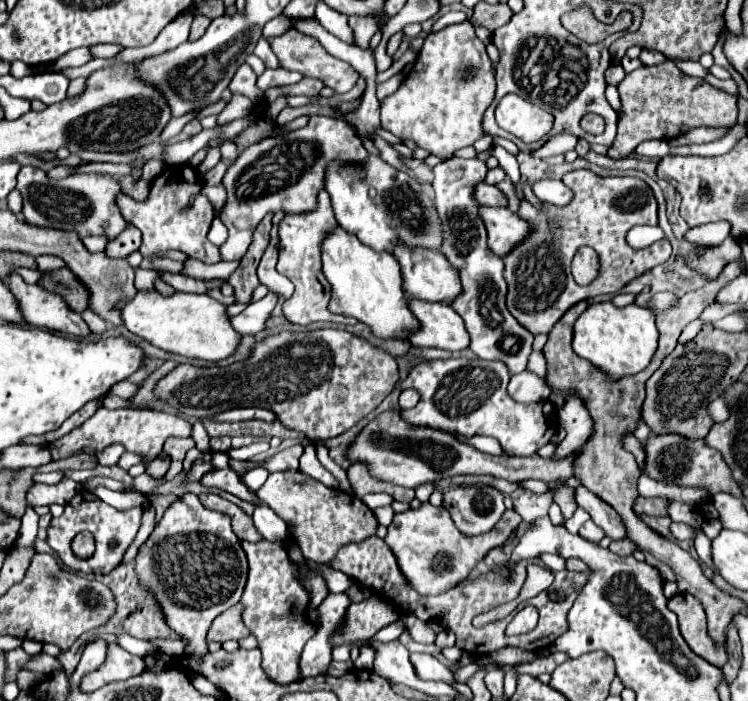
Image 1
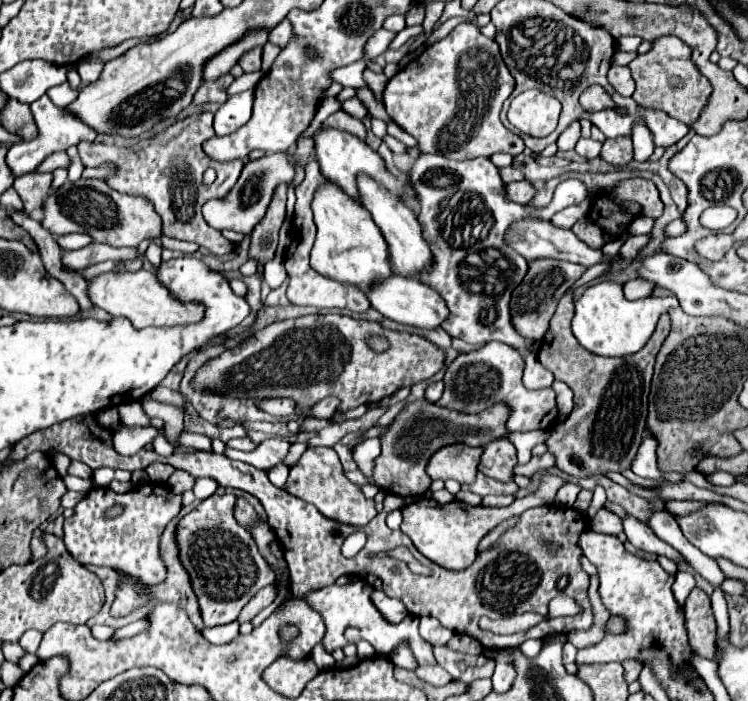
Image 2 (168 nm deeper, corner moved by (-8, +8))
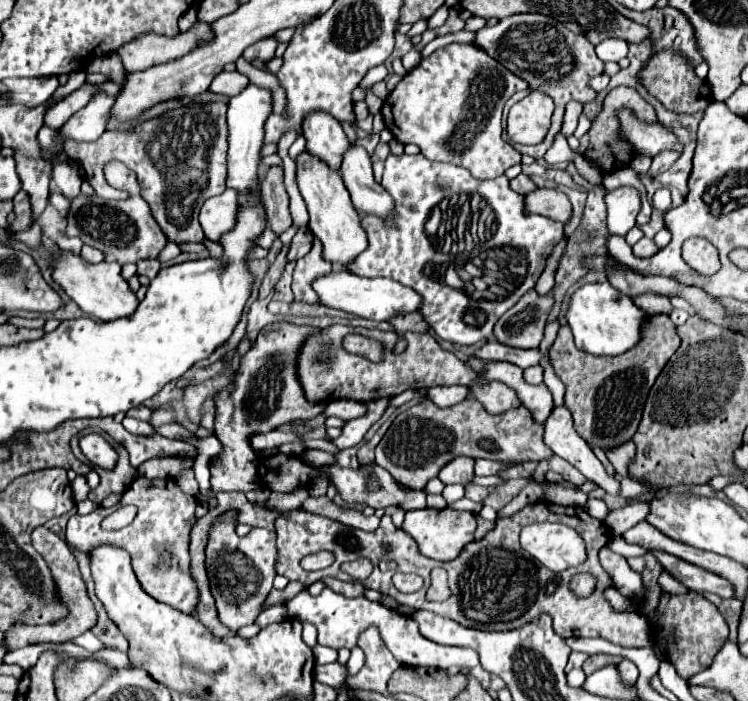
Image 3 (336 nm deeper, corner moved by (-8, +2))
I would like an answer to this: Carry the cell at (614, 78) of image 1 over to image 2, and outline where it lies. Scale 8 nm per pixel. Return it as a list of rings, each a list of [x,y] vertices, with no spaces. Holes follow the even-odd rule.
[[[612,66],[608,72],[608,82],[622,96],[632,96],[634,92],[634,80],[630,76],[628,66]]]

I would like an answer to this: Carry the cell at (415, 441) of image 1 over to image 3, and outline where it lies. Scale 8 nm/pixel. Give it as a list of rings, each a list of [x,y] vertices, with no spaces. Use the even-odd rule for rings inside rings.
[[[466,456],[454,458],[452,462],[448,462],[440,470],[438,478],[444,484],[462,484],[462,486],[466,486],[474,478],[474,458],[466,458]]]

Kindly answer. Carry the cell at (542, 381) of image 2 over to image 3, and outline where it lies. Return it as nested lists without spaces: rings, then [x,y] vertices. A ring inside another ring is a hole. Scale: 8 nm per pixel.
[[[530,366],[530,368],[526,368],[524,370],[524,378],[526,378],[526,382],[528,384],[542,384],[542,380],[544,380],[544,370],[542,370],[542,366]]]

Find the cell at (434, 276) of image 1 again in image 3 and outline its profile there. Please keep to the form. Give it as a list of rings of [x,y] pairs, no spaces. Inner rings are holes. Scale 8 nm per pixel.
[[[352,146],[344,154],[340,174],[344,178],[344,184],[352,196],[352,202],[358,208],[358,212],[370,214],[370,216],[376,216],[382,220],[394,218],[394,200],[374,180],[372,160],[364,148]]]

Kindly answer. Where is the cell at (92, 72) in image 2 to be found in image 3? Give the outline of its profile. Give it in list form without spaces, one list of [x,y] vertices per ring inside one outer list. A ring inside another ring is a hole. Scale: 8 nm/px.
[[[108,54],[102,58],[96,58],[88,68],[86,74],[104,74],[106,78],[110,78],[110,82],[114,84],[122,84],[124,82],[124,66],[120,62],[120,58],[116,54]]]

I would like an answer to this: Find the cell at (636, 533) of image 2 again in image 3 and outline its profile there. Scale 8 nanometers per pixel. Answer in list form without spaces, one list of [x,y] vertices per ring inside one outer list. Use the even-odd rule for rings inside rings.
[[[650,552],[652,556],[658,558],[658,562],[664,566],[664,570],[676,578],[678,582],[682,582],[684,586],[688,586],[688,590],[694,592],[714,592],[722,598],[732,598],[732,586],[726,578],[718,576],[718,574],[710,574],[708,570],[702,570],[700,566],[694,566],[690,562],[682,562],[682,558],[674,558],[674,554],[666,554],[666,552]]]

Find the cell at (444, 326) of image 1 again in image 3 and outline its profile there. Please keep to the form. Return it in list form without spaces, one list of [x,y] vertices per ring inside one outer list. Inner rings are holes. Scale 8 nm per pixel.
[[[340,268],[314,280],[312,286],[318,292],[324,306],[338,308],[338,310],[344,310],[344,312],[350,312],[350,314],[356,314],[360,318],[368,318],[374,322],[390,320],[398,314],[418,312],[418,306],[422,306],[422,298],[418,298],[418,292],[410,290],[408,286],[402,286],[390,278],[362,278]]]

